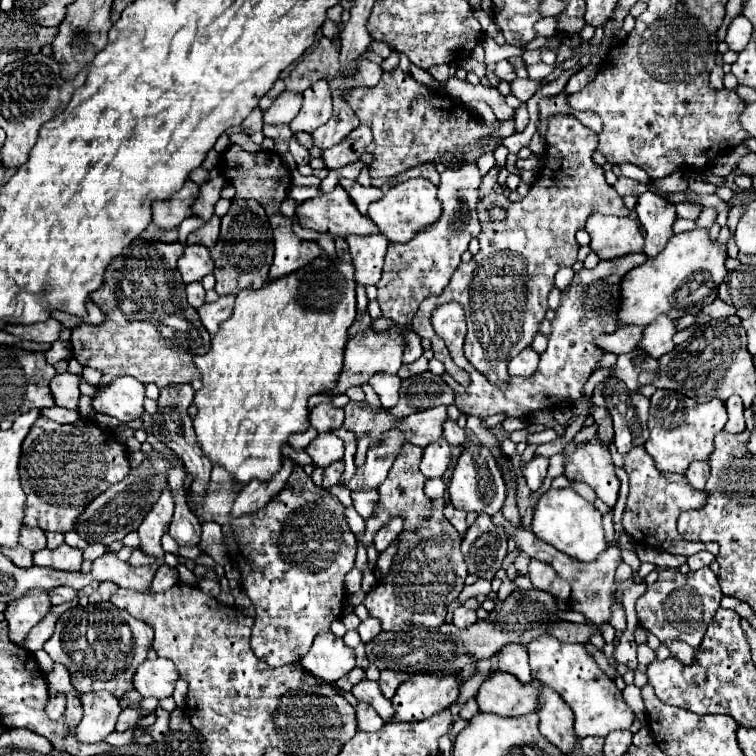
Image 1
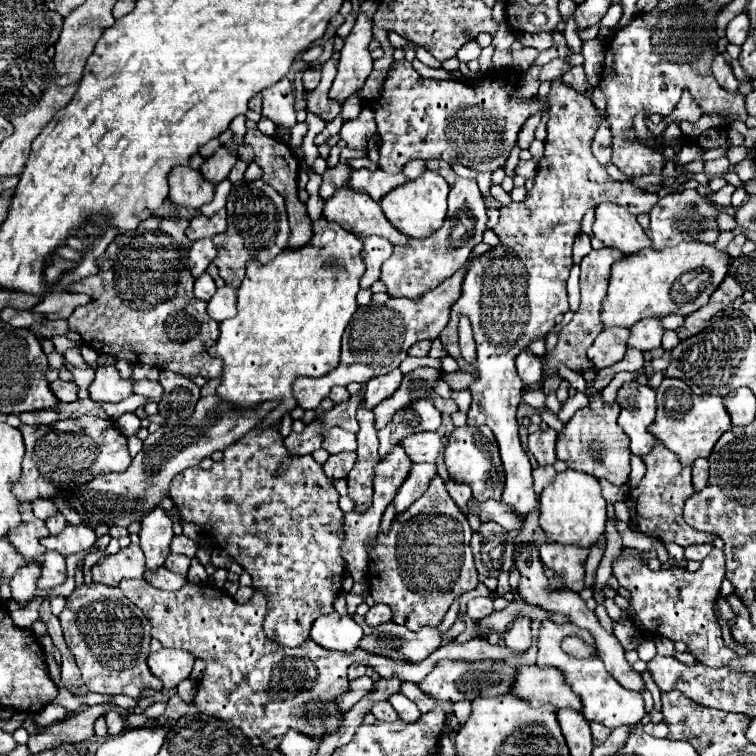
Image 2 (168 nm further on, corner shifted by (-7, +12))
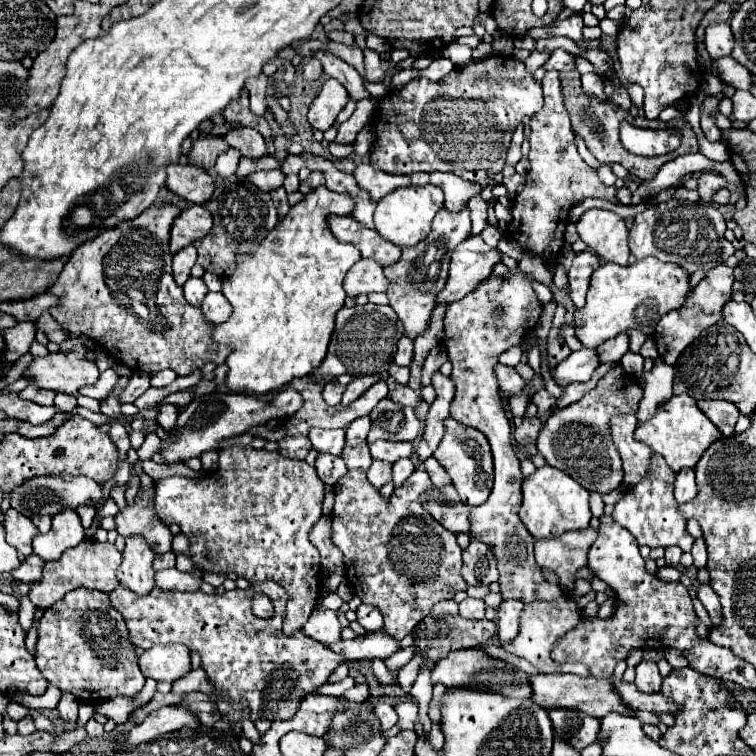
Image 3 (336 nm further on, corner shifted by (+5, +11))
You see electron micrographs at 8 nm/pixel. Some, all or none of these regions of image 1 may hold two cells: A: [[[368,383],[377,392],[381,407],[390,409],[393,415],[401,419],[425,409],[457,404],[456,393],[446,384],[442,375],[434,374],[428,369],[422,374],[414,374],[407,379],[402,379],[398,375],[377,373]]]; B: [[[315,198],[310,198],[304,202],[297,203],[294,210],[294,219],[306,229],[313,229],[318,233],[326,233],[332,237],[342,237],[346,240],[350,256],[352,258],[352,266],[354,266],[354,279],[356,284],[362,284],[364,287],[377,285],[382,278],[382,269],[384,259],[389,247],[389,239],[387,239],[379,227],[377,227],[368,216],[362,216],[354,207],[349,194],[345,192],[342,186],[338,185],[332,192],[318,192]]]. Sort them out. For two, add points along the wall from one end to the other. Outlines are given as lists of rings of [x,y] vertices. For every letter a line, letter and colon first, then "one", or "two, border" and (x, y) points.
A: two, border (402, 379), (399, 386), (398, 399), (390, 409)
B: two, border (378, 231), (362, 235), (348, 234), (344, 238)

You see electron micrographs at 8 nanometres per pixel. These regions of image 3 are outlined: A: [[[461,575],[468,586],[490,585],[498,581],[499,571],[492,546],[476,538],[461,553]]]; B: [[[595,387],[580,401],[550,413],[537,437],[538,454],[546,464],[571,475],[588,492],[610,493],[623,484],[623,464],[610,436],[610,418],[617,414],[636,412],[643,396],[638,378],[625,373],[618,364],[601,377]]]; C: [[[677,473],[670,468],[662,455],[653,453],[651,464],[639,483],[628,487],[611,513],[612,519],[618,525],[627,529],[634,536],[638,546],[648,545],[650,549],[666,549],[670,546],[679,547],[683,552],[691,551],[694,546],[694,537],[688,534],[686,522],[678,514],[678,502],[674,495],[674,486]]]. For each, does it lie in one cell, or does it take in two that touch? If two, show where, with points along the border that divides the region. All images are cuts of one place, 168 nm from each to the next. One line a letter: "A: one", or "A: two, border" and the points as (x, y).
A: one
B: one
C: one

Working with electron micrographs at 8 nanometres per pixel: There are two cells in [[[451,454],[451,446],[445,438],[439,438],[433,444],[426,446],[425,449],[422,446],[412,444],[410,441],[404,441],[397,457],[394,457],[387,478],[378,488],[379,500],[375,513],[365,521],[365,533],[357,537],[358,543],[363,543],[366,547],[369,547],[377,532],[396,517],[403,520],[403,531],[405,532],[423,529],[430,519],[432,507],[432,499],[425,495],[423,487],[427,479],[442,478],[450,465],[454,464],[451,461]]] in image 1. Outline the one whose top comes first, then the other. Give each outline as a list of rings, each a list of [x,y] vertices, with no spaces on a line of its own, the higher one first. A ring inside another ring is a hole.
[[[439,438],[433,444],[426,446],[420,462],[420,470],[423,476],[428,479],[442,478],[450,465],[454,464],[451,461],[451,454],[451,446],[445,438]]]
[[[404,441],[400,447],[397,457],[394,457],[393,465],[389,469],[387,478],[378,488],[379,500],[375,508],[375,513],[365,521],[365,533],[357,537],[358,543],[363,543],[366,547],[372,544],[372,540],[381,528],[384,528],[393,518],[400,517],[403,520],[403,531],[418,531],[426,526],[426,522],[431,515],[431,498],[425,495],[424,486],[428,478],[423,476],[420,470],[420,462],[424,456],[422,446]]]

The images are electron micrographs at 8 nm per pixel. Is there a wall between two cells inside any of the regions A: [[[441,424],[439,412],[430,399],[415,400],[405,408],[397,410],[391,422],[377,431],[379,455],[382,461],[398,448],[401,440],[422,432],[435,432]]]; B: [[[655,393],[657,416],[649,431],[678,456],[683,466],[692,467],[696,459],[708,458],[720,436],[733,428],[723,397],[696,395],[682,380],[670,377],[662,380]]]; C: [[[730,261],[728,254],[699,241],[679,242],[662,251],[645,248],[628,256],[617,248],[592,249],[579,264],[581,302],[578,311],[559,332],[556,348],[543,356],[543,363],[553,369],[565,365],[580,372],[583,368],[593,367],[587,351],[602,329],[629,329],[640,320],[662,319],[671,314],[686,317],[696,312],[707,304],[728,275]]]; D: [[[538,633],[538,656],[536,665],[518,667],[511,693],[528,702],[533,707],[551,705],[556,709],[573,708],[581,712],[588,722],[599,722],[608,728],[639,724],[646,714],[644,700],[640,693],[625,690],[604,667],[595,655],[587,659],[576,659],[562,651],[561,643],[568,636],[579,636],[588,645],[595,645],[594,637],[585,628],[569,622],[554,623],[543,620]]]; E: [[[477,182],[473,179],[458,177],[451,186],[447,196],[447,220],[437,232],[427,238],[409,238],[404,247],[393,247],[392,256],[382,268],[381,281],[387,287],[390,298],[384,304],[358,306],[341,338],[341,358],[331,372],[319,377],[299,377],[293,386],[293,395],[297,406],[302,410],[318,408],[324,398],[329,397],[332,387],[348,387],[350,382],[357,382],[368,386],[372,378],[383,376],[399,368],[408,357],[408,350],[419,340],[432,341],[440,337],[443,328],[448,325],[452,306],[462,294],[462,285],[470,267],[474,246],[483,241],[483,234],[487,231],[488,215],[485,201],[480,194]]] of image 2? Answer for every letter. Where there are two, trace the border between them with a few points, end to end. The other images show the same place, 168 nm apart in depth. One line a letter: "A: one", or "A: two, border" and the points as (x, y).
A: one
B: one
C: two, border (625, 256), (618, 260), (610, 269), (608, 285), (599, 313), (603, 328)
D: two, border (536, 665), (550, 665), (557, 668), (563, 674), (571, 689), (580, 698), (583, 712)
E: two, border (469, 260), (418, 299), (409, 299), (403, 296), (390, 297)

